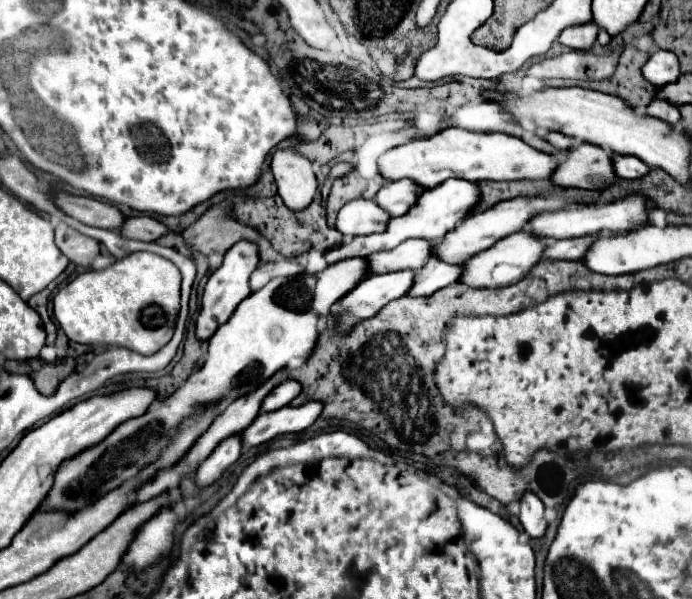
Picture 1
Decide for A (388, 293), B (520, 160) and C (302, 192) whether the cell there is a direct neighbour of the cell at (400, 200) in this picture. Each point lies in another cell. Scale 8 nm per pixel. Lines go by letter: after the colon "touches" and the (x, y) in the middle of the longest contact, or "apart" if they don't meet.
A: apart
B: touches (409, 179)
C: apart

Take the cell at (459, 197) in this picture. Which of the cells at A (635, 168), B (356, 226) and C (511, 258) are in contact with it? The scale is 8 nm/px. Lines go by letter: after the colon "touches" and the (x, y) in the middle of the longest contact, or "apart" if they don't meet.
A: apart
B: touches (371, 233)
C: apart

